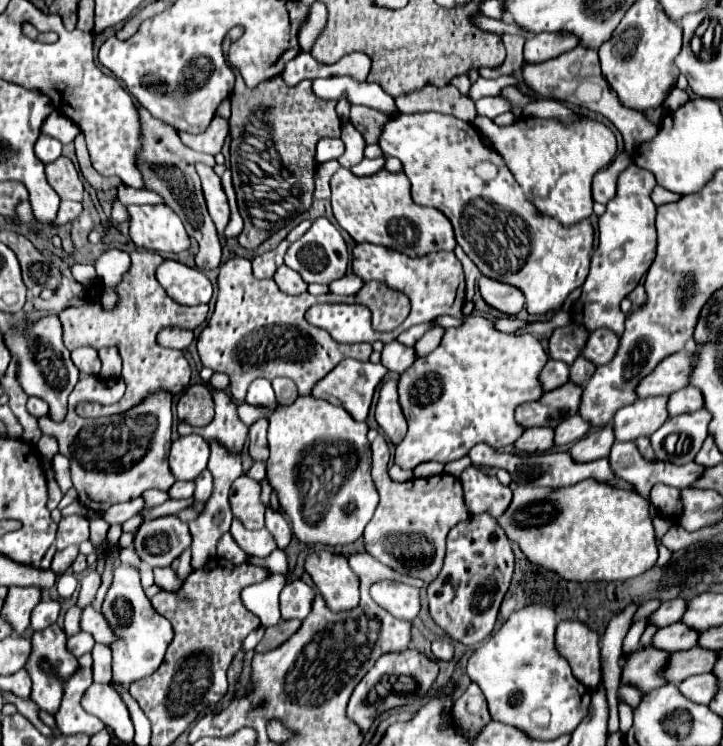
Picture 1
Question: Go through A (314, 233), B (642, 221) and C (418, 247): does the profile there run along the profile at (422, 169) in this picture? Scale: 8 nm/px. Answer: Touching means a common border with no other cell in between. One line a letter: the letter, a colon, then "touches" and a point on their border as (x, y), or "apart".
A: apart
B: touches (589, 268)
C: touches (431, 207)

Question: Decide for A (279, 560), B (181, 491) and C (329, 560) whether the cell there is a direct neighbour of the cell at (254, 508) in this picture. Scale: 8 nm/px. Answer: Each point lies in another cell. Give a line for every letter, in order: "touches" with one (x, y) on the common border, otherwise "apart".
A: apart
B: apart
C: apart

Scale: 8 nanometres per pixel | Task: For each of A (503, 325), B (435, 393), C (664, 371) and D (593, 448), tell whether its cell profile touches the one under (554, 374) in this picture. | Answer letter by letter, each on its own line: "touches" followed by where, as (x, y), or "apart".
A: apart
B: touches (540, 375)
C: apart
D: apart

